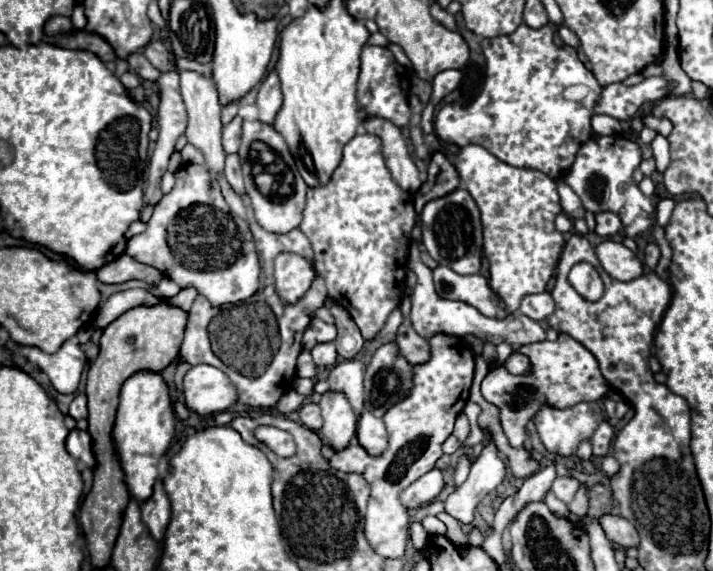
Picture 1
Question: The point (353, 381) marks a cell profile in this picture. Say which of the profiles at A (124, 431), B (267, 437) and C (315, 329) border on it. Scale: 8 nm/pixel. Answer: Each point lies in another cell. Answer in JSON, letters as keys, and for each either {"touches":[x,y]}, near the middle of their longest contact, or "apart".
{"A":"apart","B":"apart","C":"apart"}

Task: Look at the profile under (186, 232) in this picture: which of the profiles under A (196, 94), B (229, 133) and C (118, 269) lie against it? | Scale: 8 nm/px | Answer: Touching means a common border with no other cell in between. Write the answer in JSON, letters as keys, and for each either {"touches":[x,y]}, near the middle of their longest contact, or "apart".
{"A":{"touches":[209,172]},"B":"apart","C":{"touches":[144,263]}}

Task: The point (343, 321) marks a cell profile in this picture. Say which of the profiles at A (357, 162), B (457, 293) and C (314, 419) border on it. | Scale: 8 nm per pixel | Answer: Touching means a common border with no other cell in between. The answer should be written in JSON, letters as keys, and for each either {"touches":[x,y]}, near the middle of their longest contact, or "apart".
{"A":{"touches":[353,320]},"B":"apart","C":"apart"}

